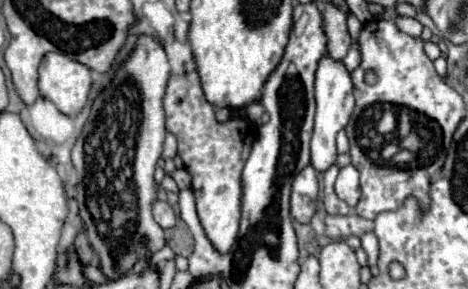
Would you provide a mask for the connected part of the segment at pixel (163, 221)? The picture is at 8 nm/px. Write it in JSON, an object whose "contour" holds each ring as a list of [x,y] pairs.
{"contour":[[[156,201],[154,203],[154,219],[162,229],[170,229],[176,225],[176,217],[172,207],[166,201]]]}

